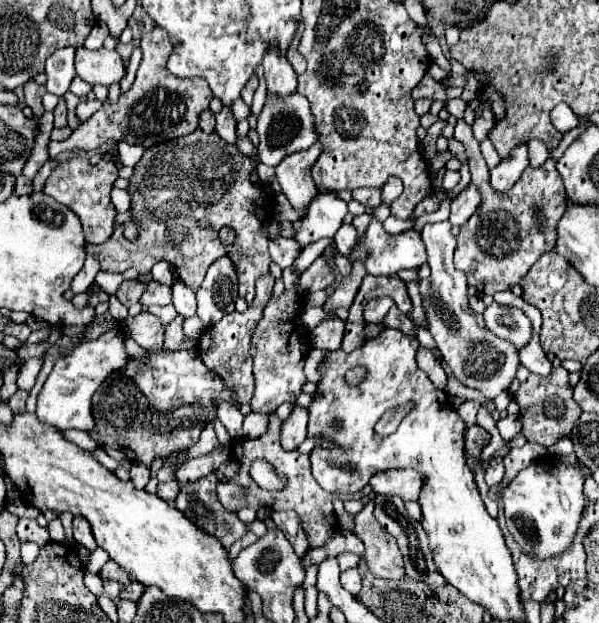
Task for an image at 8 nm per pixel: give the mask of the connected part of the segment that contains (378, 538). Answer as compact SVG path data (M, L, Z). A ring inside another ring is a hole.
M368 502L356 516L356 528L354 534L364 542L366 552L364 552L364 560L368 564L370 574L374 574L376 578L402 578L404 576L404 566L402 566L402 554L398 550L398 544L394 542L394 538L390 534L386 534L374 514L374 504Z

